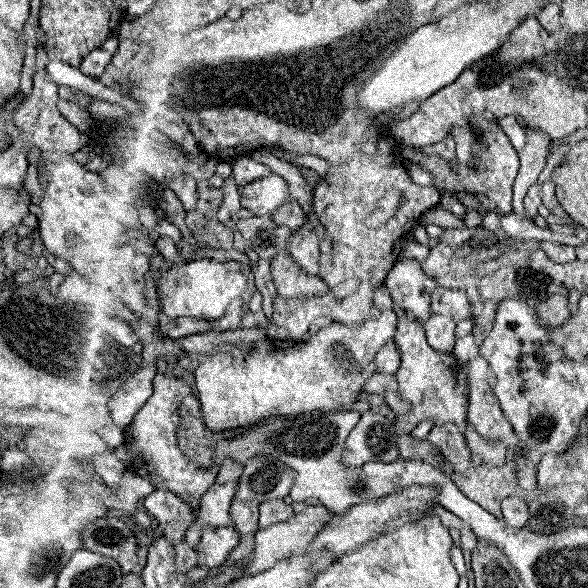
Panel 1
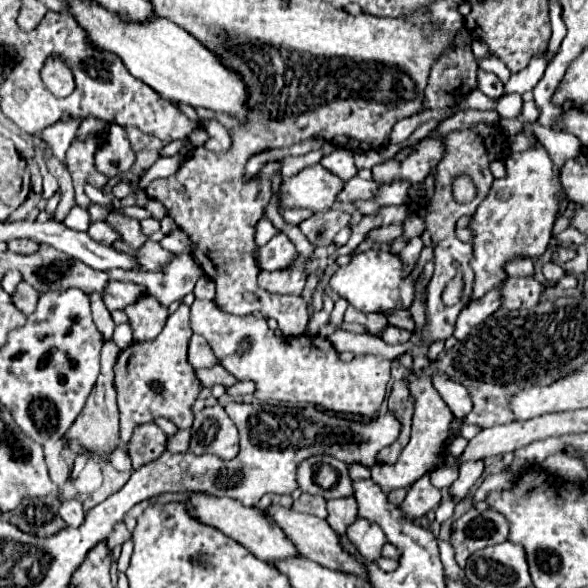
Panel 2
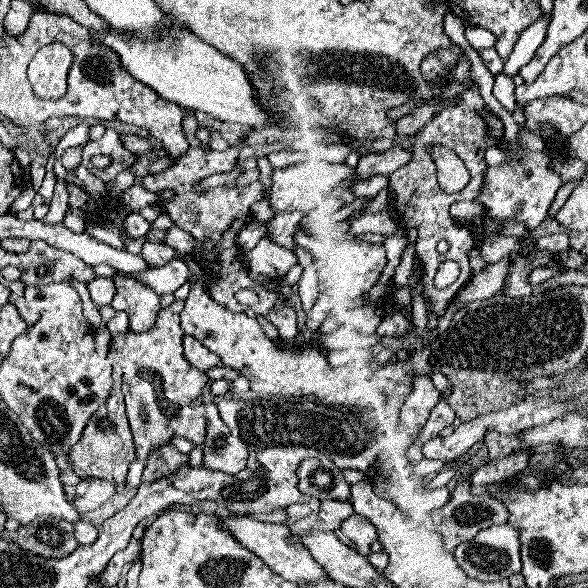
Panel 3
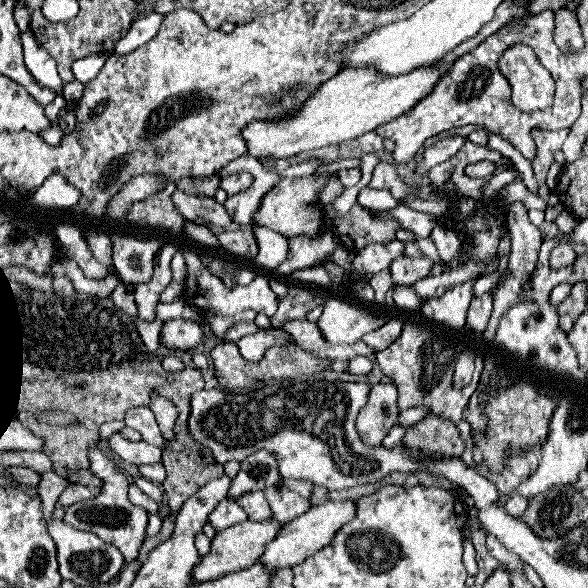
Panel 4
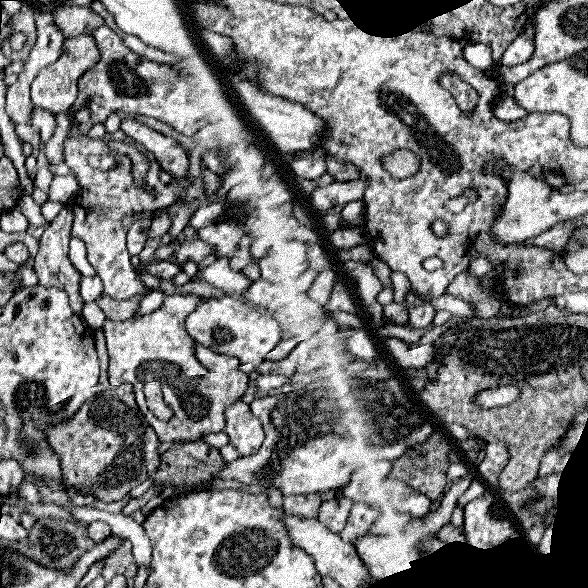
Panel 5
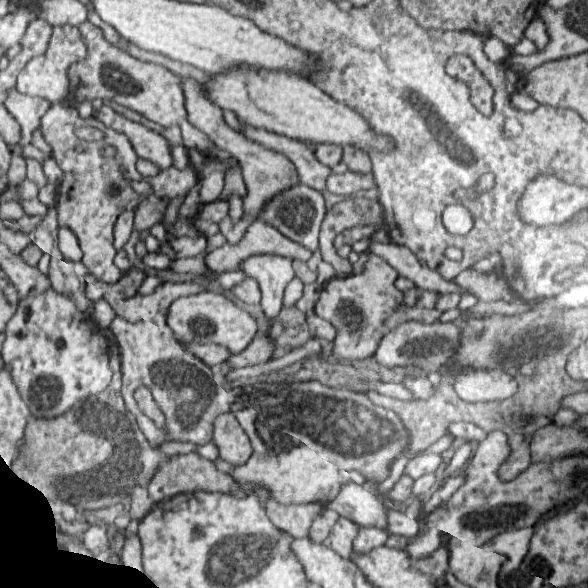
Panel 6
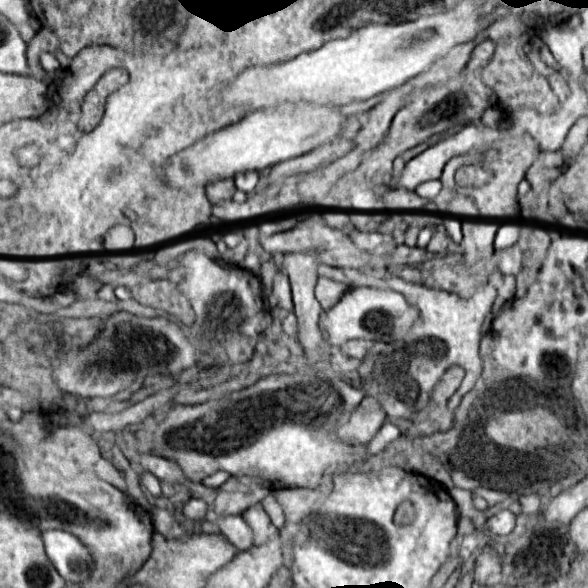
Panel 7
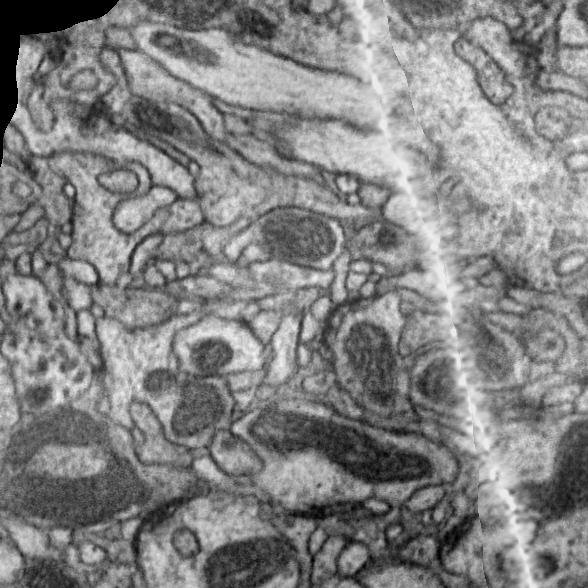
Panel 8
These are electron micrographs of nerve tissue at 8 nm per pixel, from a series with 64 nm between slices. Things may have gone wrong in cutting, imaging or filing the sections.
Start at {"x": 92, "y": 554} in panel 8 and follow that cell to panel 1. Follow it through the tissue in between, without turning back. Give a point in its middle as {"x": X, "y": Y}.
{"x": 514, "y": 511}

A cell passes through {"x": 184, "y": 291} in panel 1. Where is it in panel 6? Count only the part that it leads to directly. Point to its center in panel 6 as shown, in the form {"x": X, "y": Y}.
{"x": 326, "y": 272}

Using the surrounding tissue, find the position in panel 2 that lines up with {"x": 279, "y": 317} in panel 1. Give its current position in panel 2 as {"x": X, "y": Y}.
{"x": 306, "y": 310}

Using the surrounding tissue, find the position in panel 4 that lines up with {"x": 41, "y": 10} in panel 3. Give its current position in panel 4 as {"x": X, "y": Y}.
{"x": 537, "y": 17}

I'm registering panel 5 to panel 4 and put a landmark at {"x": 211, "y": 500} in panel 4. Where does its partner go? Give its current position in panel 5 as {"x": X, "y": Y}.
{"x": 399, "y": 497}

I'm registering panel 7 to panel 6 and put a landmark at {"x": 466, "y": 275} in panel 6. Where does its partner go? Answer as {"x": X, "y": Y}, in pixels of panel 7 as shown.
{"x": 109, "y": 269}

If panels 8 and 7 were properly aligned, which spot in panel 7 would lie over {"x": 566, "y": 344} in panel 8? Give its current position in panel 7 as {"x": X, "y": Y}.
{"x": 16, "y": 348}

